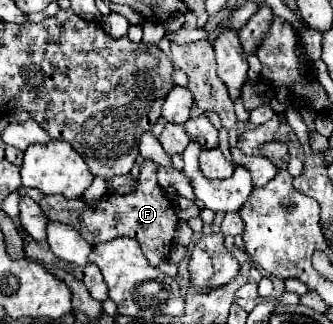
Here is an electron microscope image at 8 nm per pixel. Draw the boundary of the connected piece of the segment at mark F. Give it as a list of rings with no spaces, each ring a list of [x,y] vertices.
[[[144,160],[142,162],[140,186],[136,186],[126,196],[104,194],[96,202],[96,206],[88,206],[82,198],[66,200],[66,198],[60,198],[60,196],[42,196],[40,208],[44,210],[48,220],[56,220],[56,222],[72,226],[92,246],[102,244],[102,242],[110,242],[118,236],[136,238],[144,256],[146,256],[146,260],[152,266],[158,266],[158,262],[164,260],[170,254],[170,248],[174,244],[176,224],[178,224],[178,216],[176,216],[176,208],[174,208],[172,200],[168,196],[164,196],[164,192],[158,186],[158,180],[156,180],[158,168],[160,166],[156,162]]]

